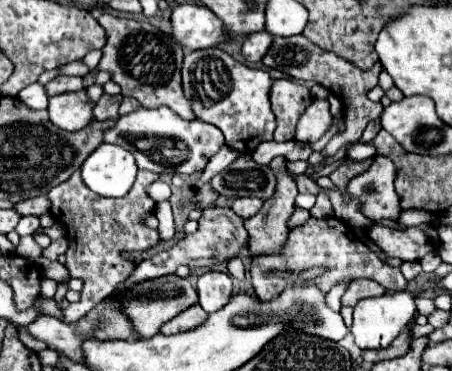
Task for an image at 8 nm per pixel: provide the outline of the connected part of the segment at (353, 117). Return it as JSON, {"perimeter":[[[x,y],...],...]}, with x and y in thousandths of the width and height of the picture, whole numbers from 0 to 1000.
{"perimeter":[[[668,92],[642,97],[642,102],[606,102],[602,108],[602,124],[593,129],[593,140],[580,156],[580,173],[593,178],[593,183],[611,183],[619,194],[633,194],[633,199],[642,199],[655,216],[690,216],[690,221],[704,221],[704,226],[721,232],[730,248],[748,253],[765,275],[765,296],[761,296],[761,340],[765,345],[761,345],[761,356],[743,361],[721,388],[721,399],[708,415],[739,420],[761,388],[792,383],[796,367],[801,367],[801,356],[805,356],[805,345],[810,345],[810,334],[819,323],[841,318],[841,307],[850,296],[841,275],[819,275],[810,264],[810,248],[836,226],[836,199],[845,194],[845,178],[841,173],[832,173],[823,189],[796,189],[796,183],[779,178],[779,167],[770,167],[761,156],[748,156],[735,140],[712,135],[708,124],[699,124],[695,113],[686,113]]]}

